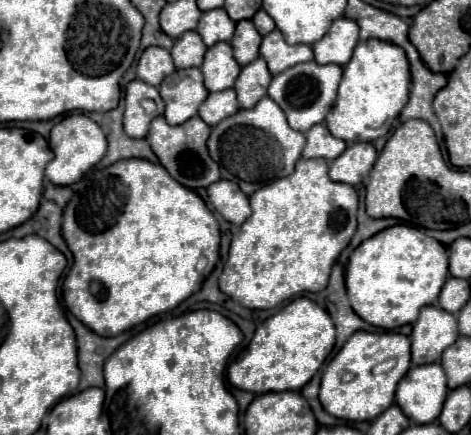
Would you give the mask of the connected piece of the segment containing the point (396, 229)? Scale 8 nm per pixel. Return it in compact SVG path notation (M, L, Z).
M394 225L366 239L354 249L346 269L346 291L358 317L374 327L396 329L414 323L420 307L436 303L446 279L446 249L420 229Z

